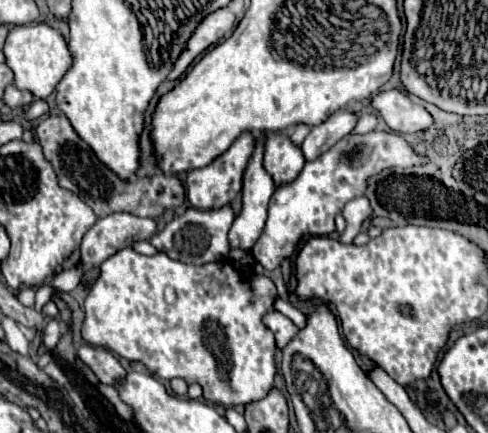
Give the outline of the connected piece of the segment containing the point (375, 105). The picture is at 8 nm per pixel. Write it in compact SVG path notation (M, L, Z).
M402 90L380 92L372 98L370 106L392 130L402 134L416 134L432 124L432 116L424 106L414 104Z

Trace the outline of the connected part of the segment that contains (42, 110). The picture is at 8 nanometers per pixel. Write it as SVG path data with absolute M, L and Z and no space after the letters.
M36 100L28 110L22 114L24 120L36 120L49 111L49 106L44 100Z

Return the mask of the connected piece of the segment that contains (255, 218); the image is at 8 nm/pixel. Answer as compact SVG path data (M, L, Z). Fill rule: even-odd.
M258 142L252 160L244 172L242 210L236 216L228 234L232 250L240 248L248 252L254 246L254 242L260 238L266 224L266 208L276 188L272 178L262 166L262 154L264 154L264 144Z

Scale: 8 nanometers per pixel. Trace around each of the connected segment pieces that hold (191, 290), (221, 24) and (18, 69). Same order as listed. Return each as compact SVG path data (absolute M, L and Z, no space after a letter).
M122 248L112 254L100 270L98 280L84 300L86 318L82 338L88 344L106 348L130 362L142 362L156 378L184 378L188 384L200 384L208 402L226 408L264 398L274 386L276 344L272 330L262 322L262 318L268 312L274 312L278 292L268 276L258 272L244 276L228 258L194 266L174 262L162 252L142 256L132 248Z
M224 8L212 12L204 22L200 22L200 26L196 28L196 32L192 34L192 38L188 40L184 54L178 58L174 70L170 72L168 78L176 80L192 64L192 60L198 54L202 54L208 46L212 46L218 40L222 40L224 34L232 28L232 24L234 24L234 14L228 12L228 10L224 10Z
M44 22L14 26L6 38L4 54L6 54L6 64L14 72L14 84L20 90L30 90L34 98L48 98L74 62L64 36L56 28Z

